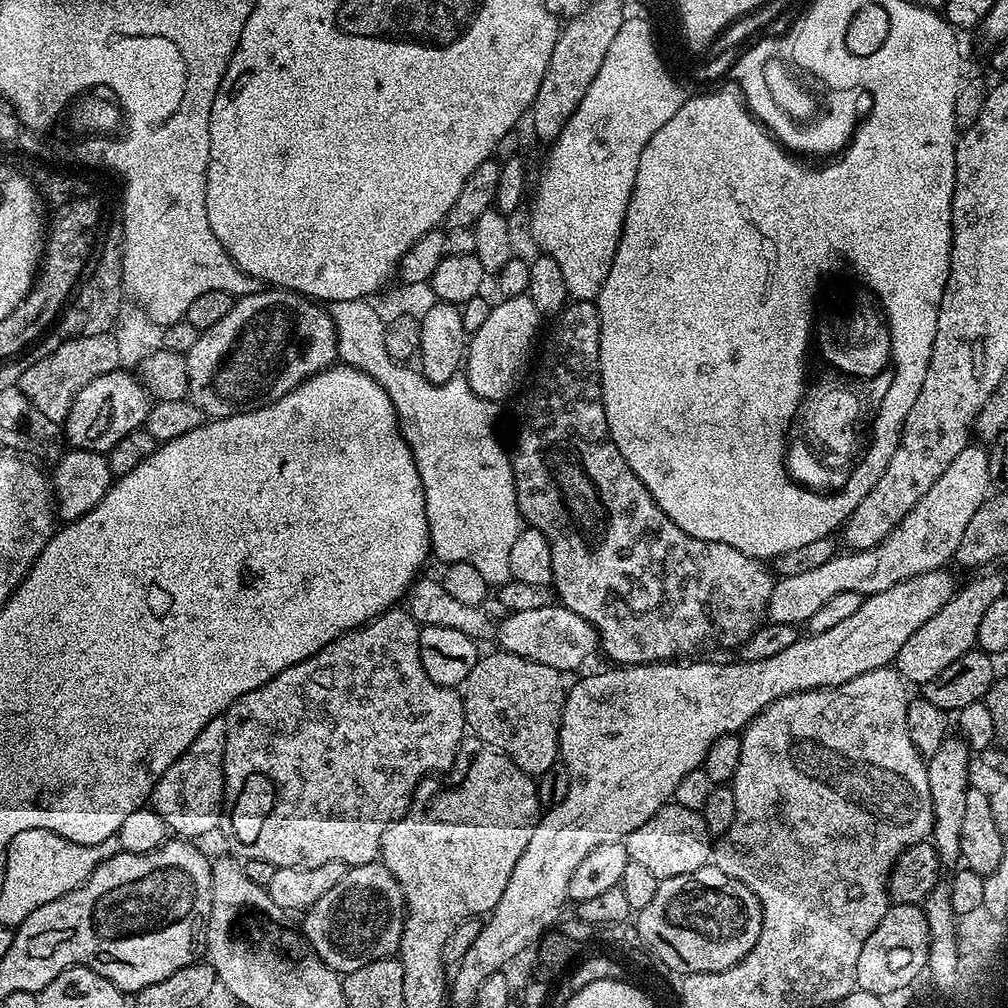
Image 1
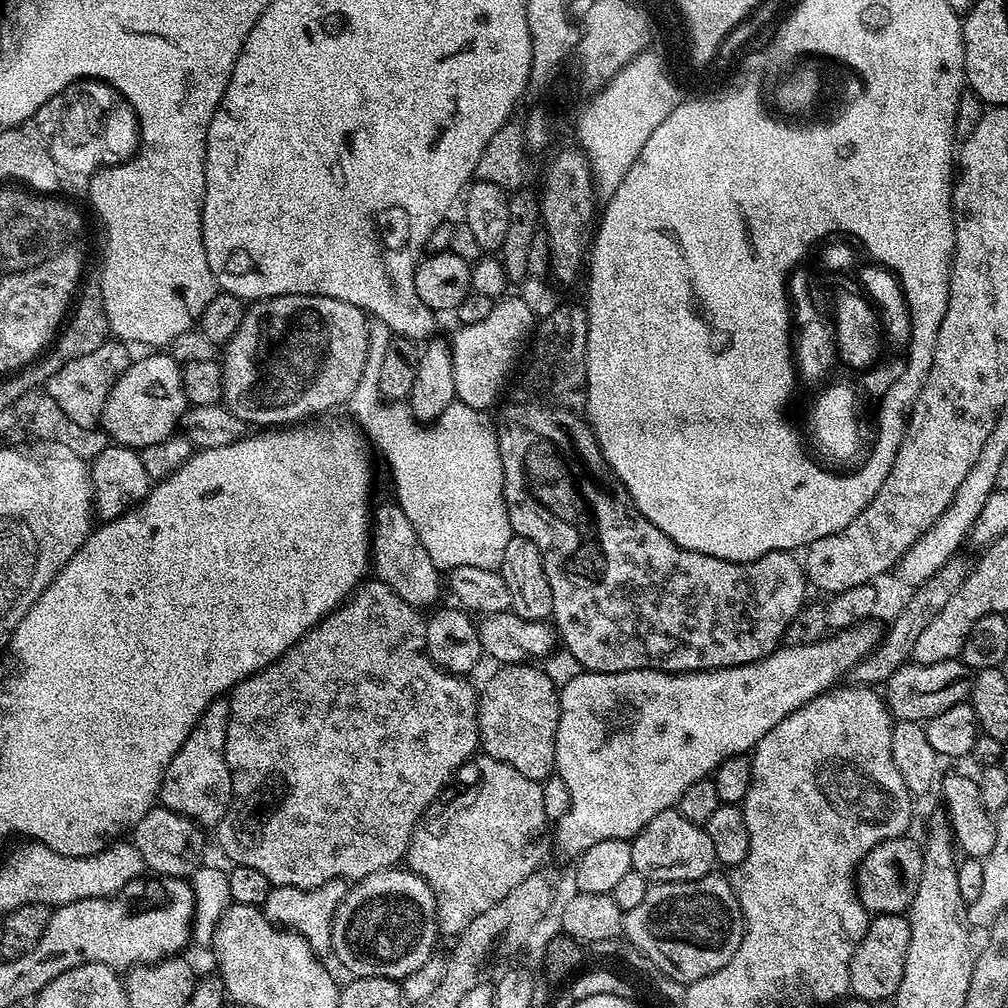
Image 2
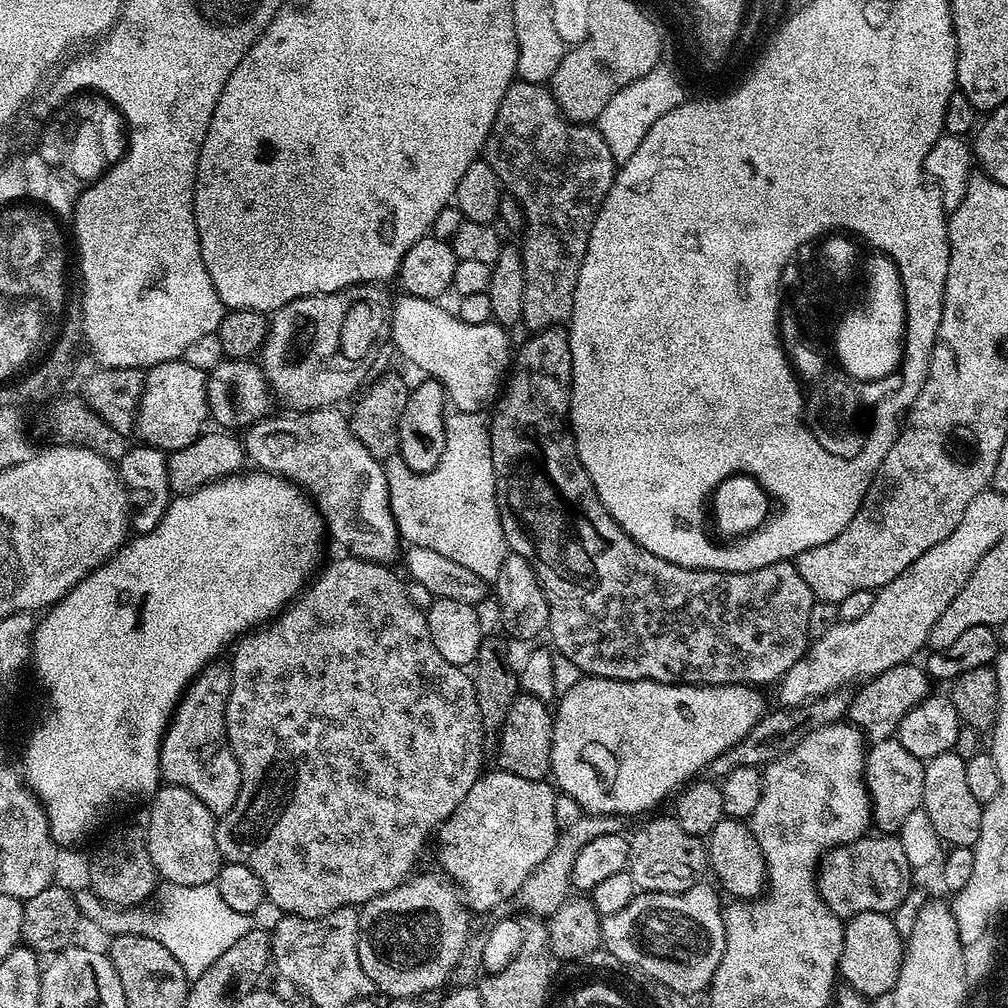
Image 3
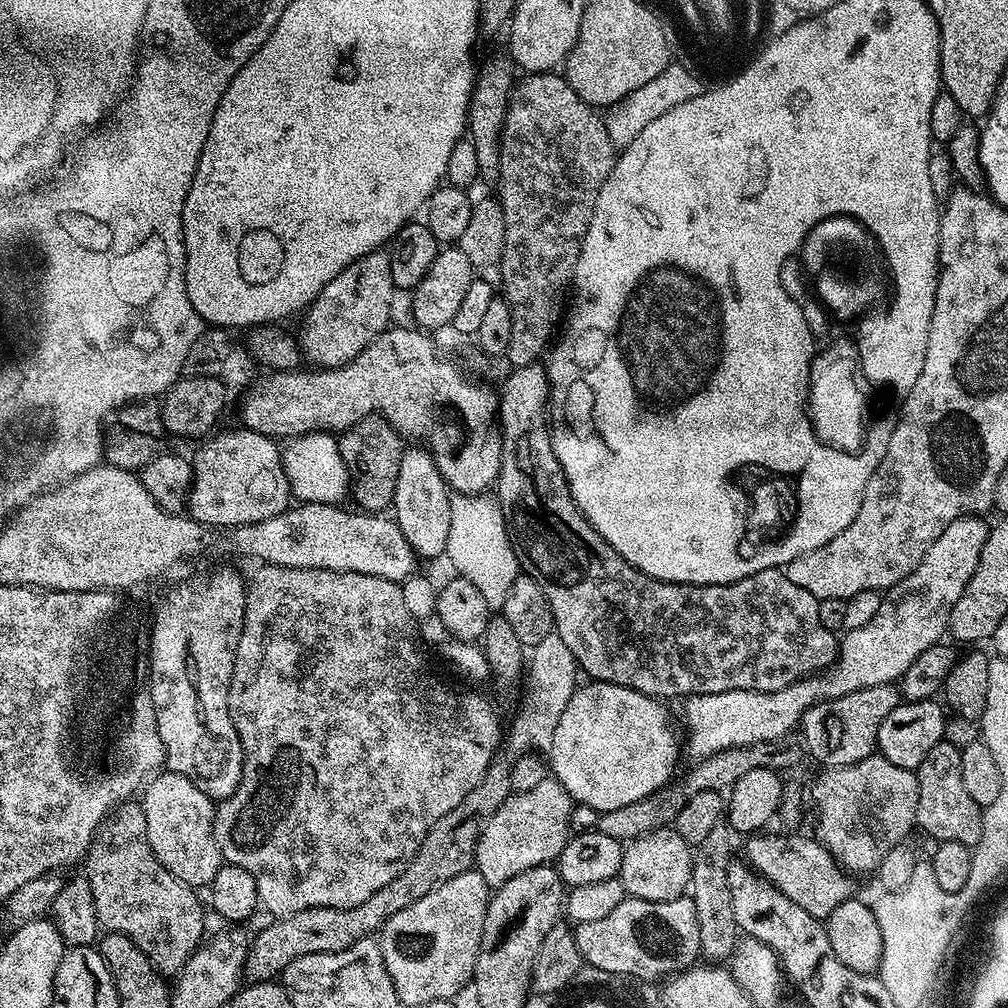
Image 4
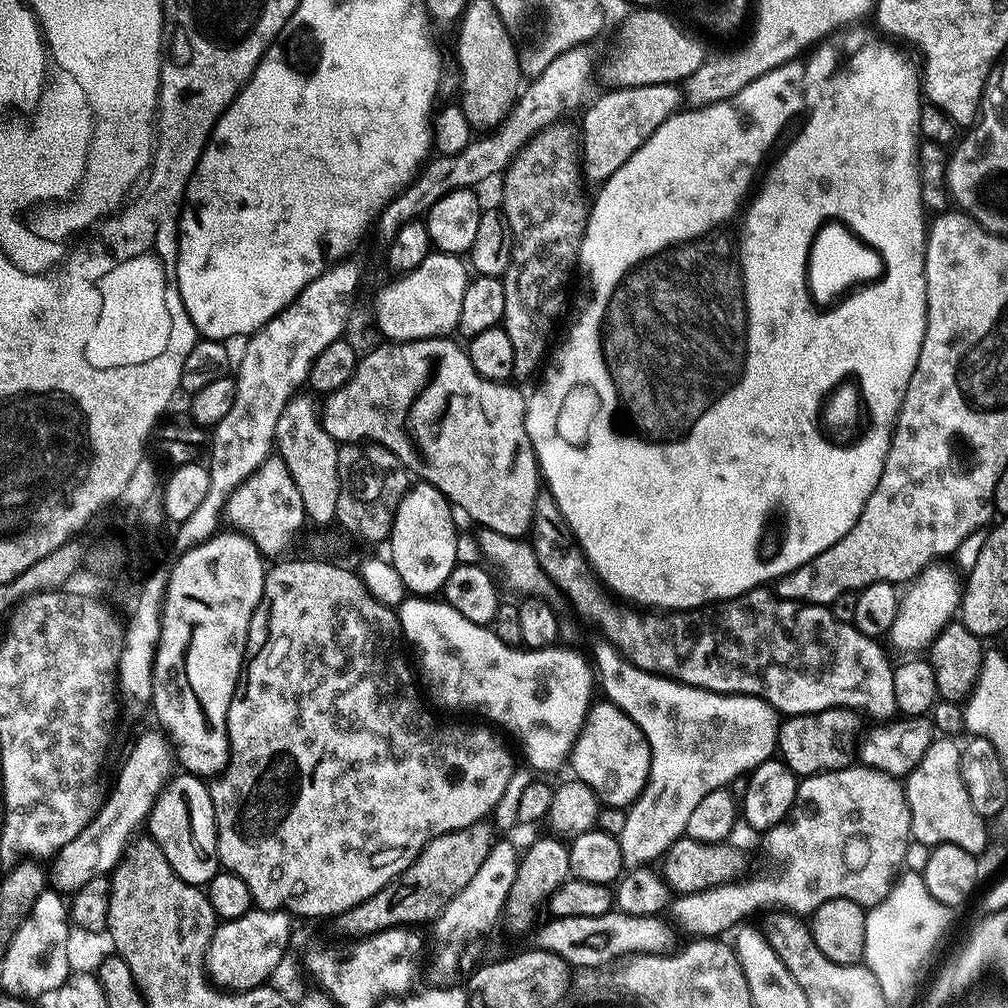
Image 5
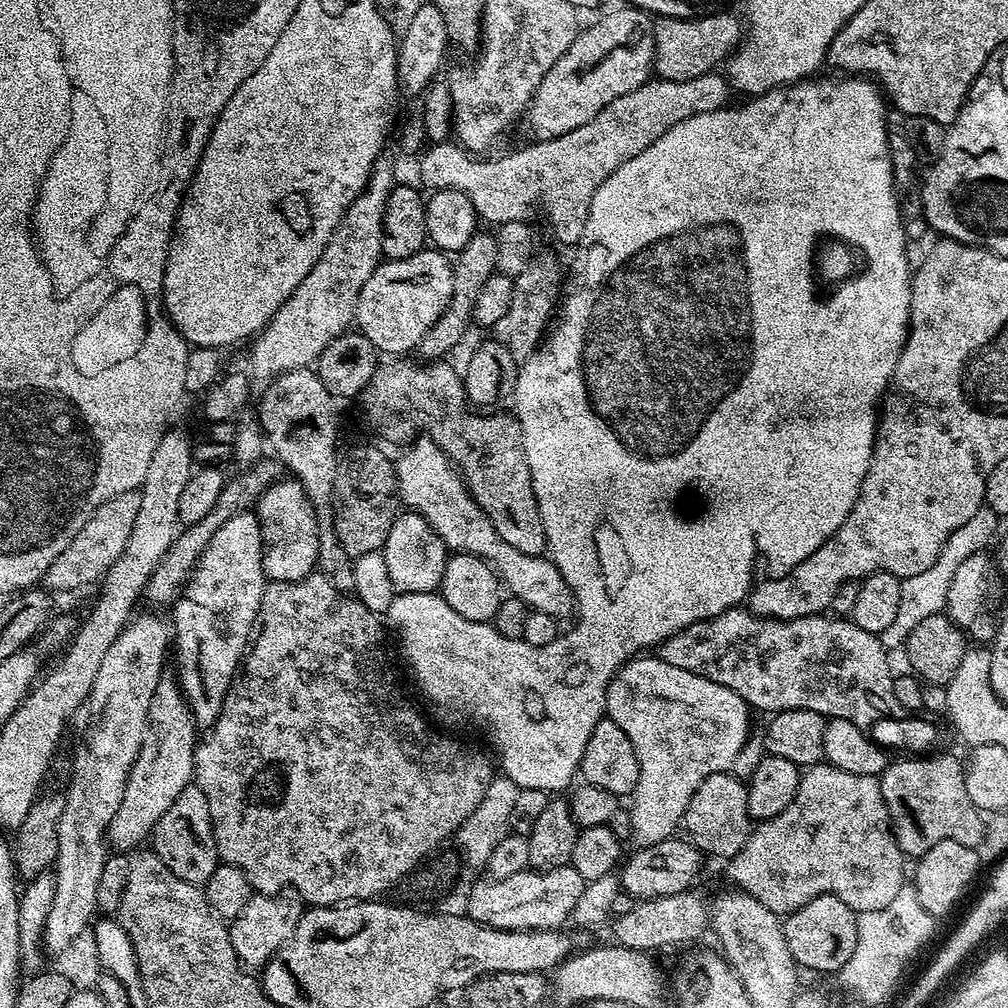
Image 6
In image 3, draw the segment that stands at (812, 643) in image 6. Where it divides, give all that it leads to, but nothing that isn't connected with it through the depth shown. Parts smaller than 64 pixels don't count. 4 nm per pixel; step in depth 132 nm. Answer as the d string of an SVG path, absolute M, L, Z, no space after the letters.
M563 327L544 328L527 337L521 348L517 347L514 359L510 364L510 375L503 385L502 391L490 412L490 446L492 461L496 475L496 505L500 511L500 521L504 531L504 541L515 555L526 558L536 572L545 592L548 593L548 627L547 635L552 635L551 647L559 655L565 656L581 668L584 676L601 676L611 680L653 680L663 684L705 684L706 686L722 686L723 684L750 684L753 686L775 685L808 651L810 637L810 606L814 597L810 586L802 582L802 574L798 574L792 560L779 560L770 566L762 566L749 572L719 572L705 568L687 568L674 562L666 562L666 558L658 558L658 554L650 554L618 522L614 522L606 506L598 498L594 486L590 482L590 474L582 466L578 458L576 440L572 437L572 429L568 422L568 408L572 404L572 359L570 358L570 342L567 331Z

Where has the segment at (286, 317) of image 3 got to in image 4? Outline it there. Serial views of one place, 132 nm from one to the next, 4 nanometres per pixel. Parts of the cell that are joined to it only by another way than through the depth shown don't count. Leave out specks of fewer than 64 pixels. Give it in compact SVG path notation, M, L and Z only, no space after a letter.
M387 251L371 252L358 258L349 268L342 270L342 274L334 278L334 282L326 285L317 294L316 301L308 305L303 313L304 325L300 328L300 334L298 333L298 345L303 359L320 370L346 366L355 356L362 354L362 350L366 350L370 342L374 342L383 332L388 331L388 319L392 316L392 299L396 295L398 289L390 274L390 258Z

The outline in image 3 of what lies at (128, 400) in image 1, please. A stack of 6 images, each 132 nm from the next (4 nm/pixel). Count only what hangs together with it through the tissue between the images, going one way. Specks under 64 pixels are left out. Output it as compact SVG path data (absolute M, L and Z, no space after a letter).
M167 360L147 369L144 375L144 388L141 390L138 411L135 417L135 431L145 445L159 448L165 454L190 446L205 431L209 423L208 399L206 398L206 372L195 369L183 360Z

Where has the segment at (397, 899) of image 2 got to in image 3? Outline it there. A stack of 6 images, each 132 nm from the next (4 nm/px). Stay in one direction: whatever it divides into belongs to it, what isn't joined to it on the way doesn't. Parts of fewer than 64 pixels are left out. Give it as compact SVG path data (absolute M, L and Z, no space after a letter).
M428 872L425 876L413 875L394 890L368 900L359 909L358 962L362 962L366 978L370 978L379 991L381 988L385 997L398 1000L424 998L427 992L442 987L451 978L452 971L459 966L468 948L469 909L460 889L447 876L436 872Z

